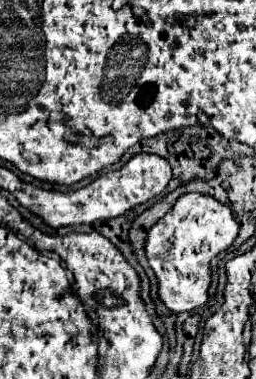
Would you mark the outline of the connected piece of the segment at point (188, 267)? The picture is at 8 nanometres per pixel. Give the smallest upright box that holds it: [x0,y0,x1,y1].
[145,193,239,313]

